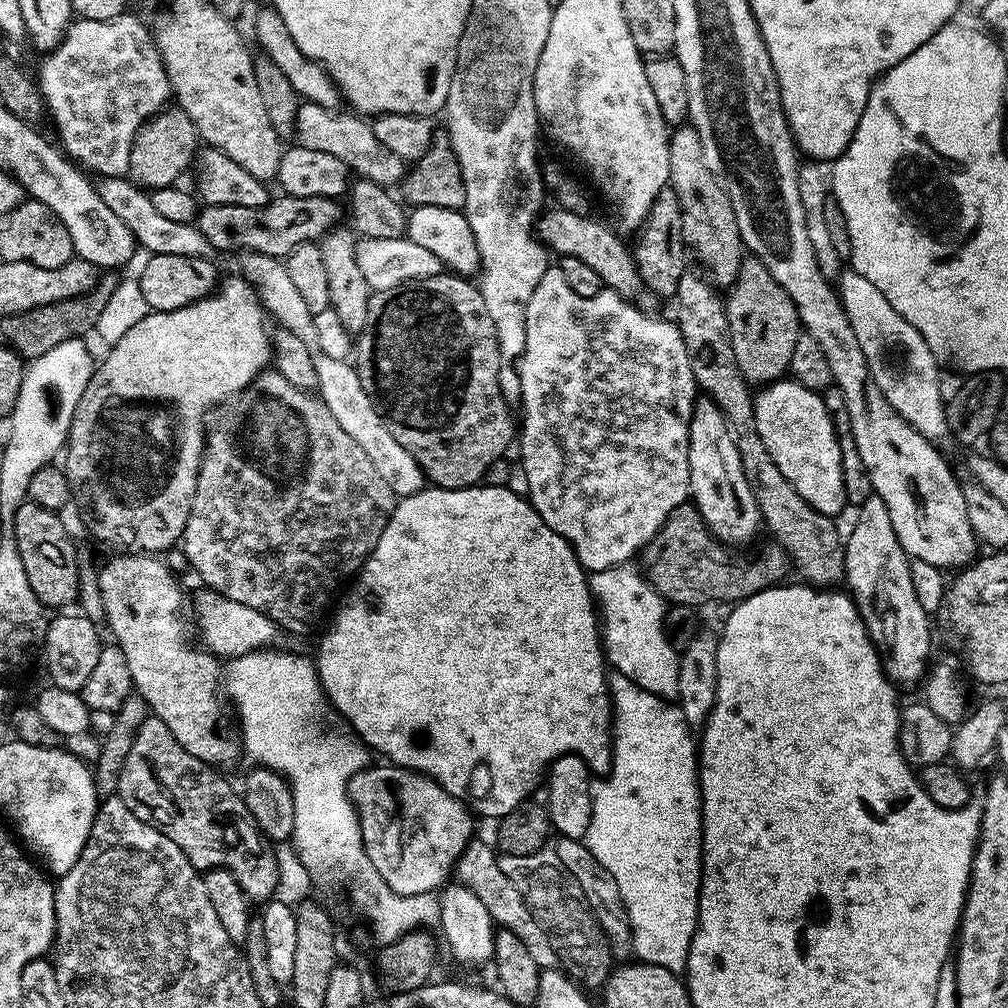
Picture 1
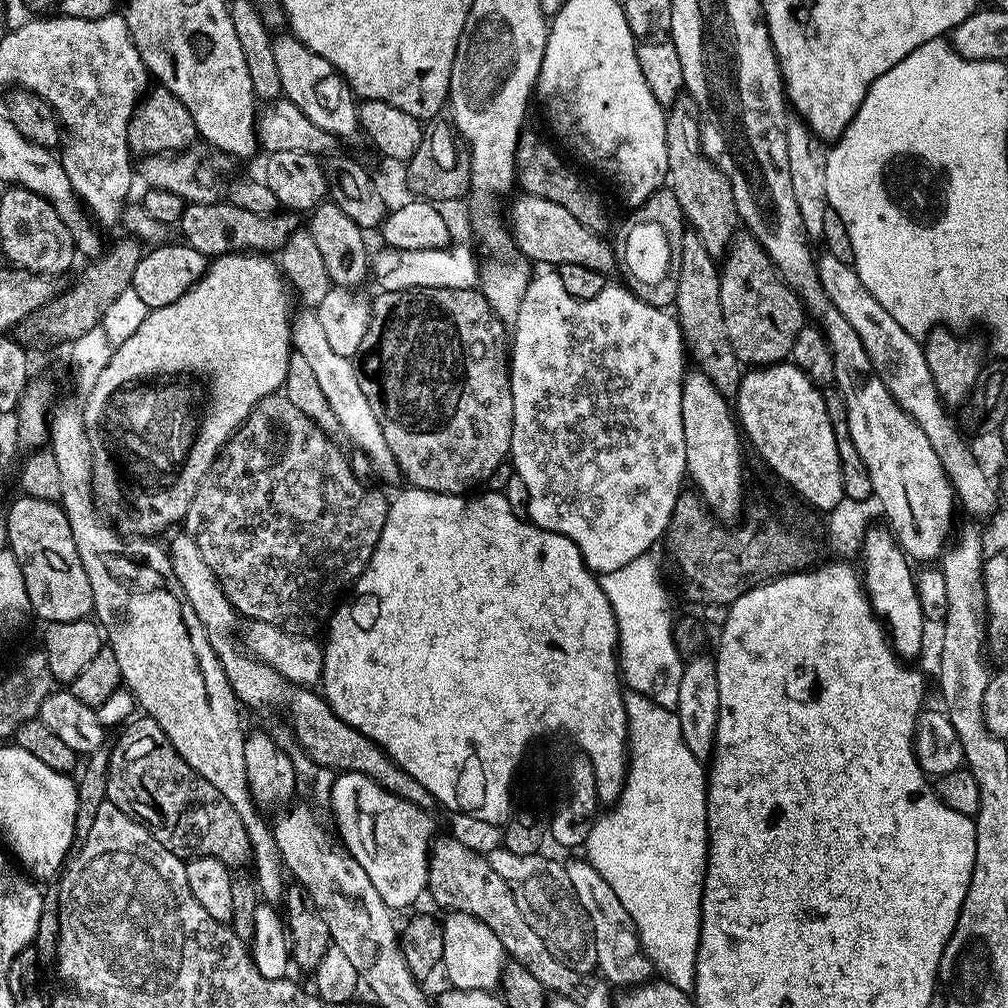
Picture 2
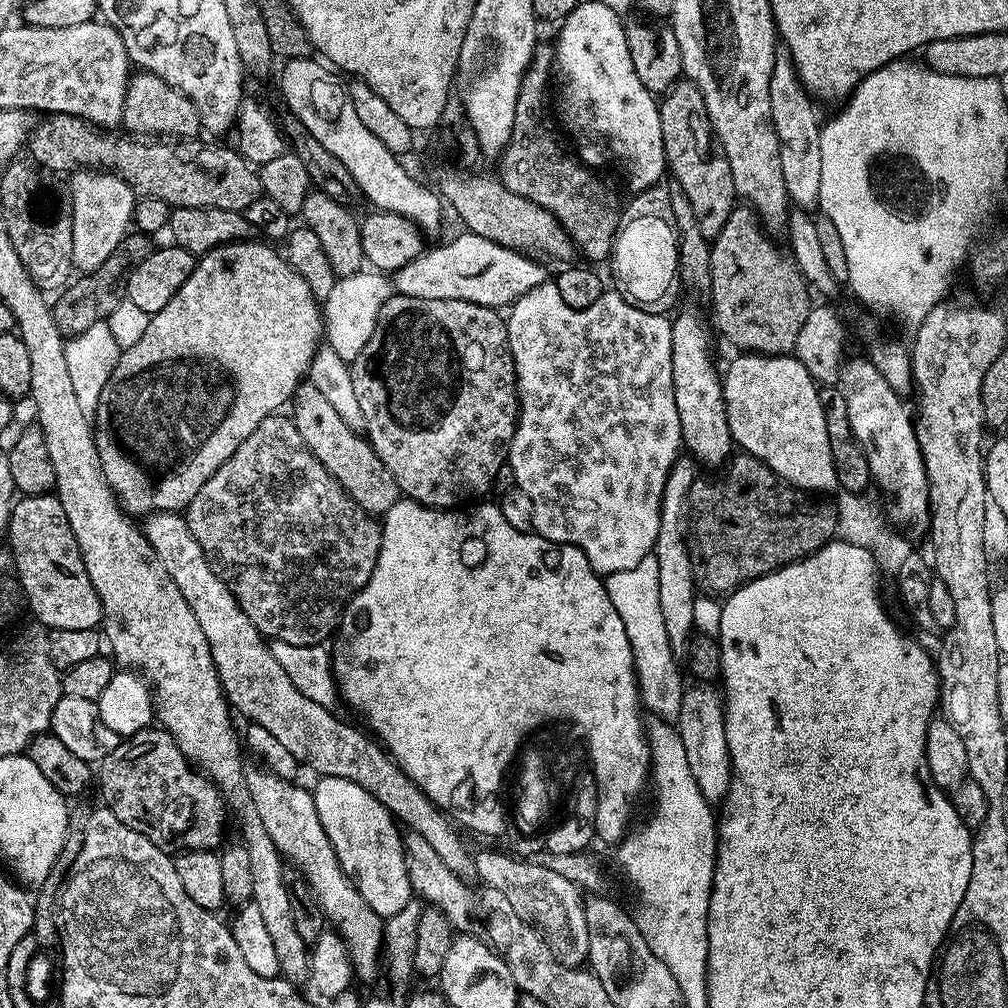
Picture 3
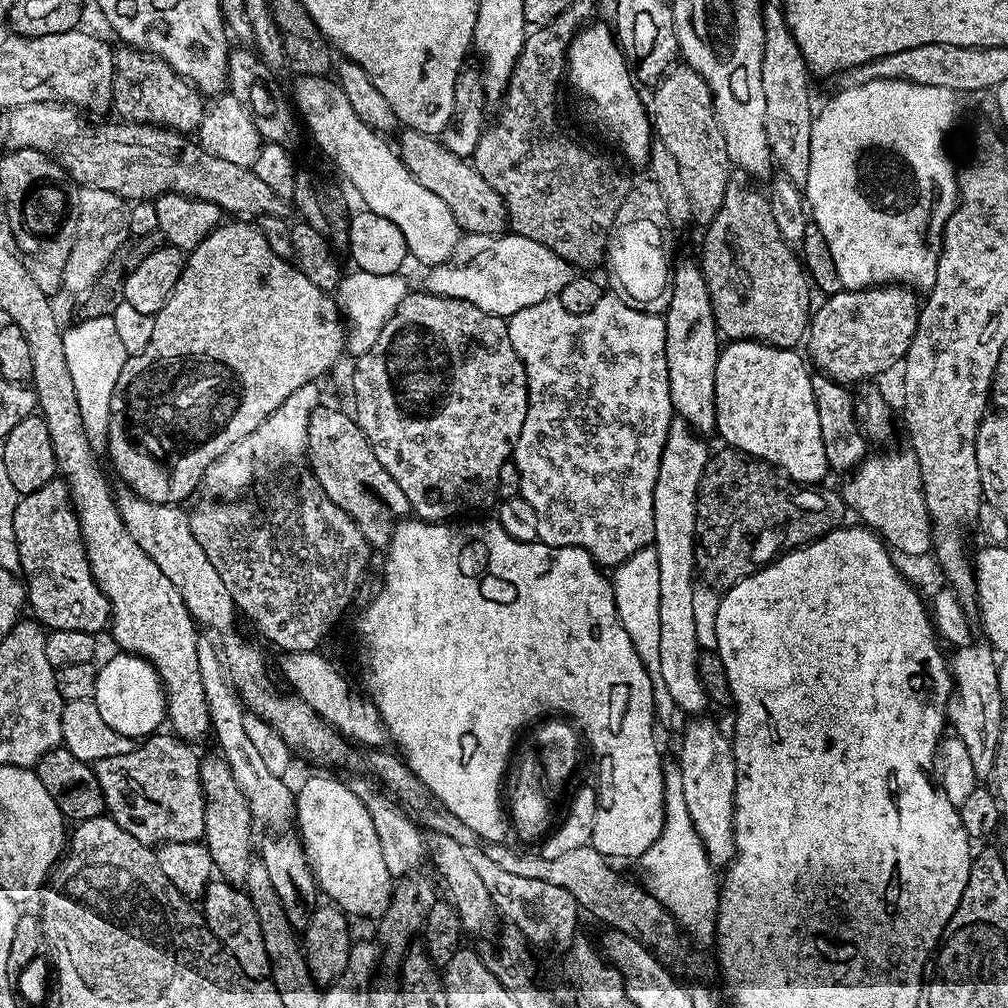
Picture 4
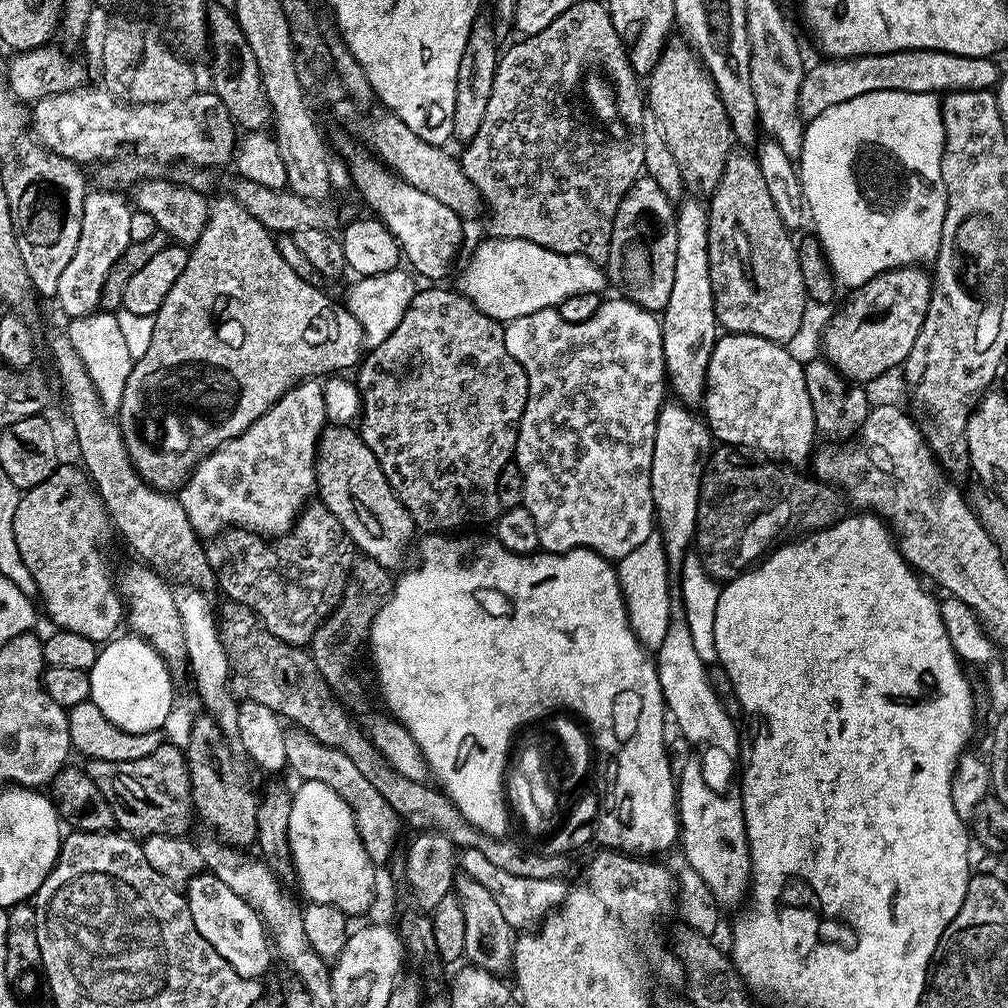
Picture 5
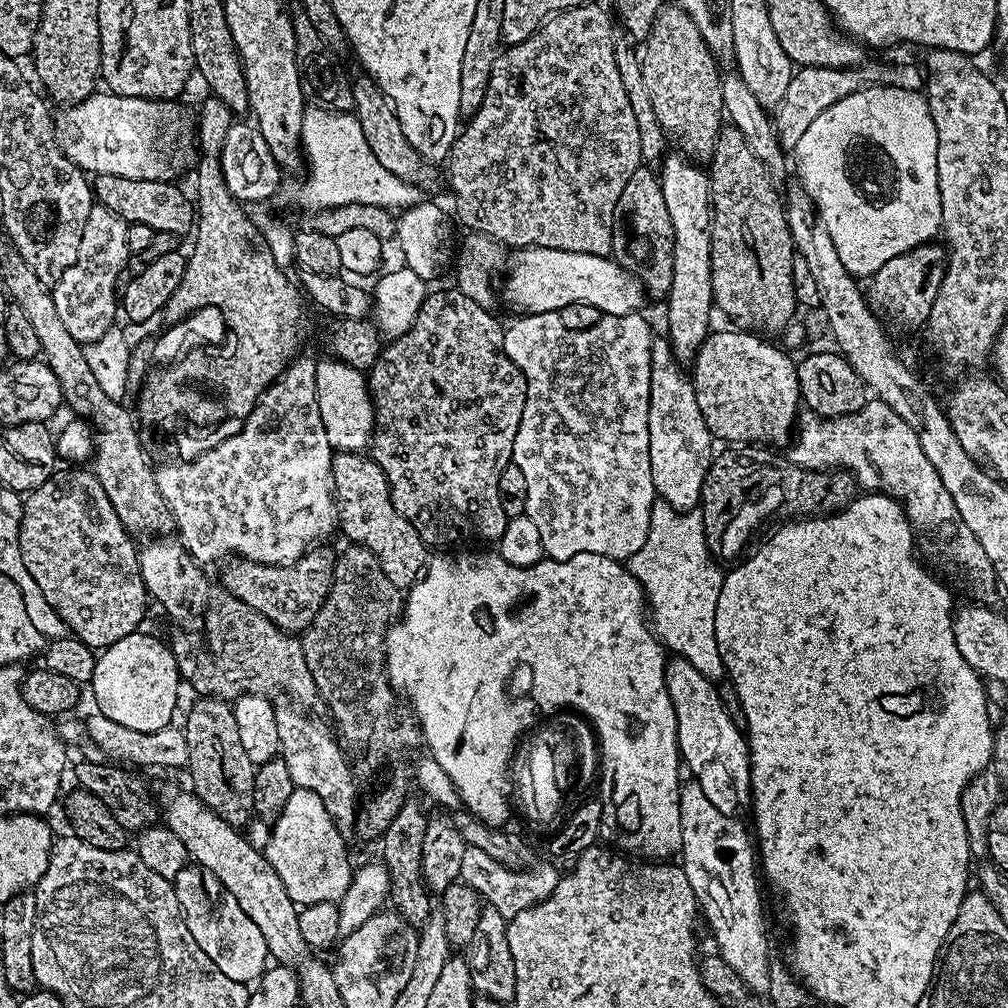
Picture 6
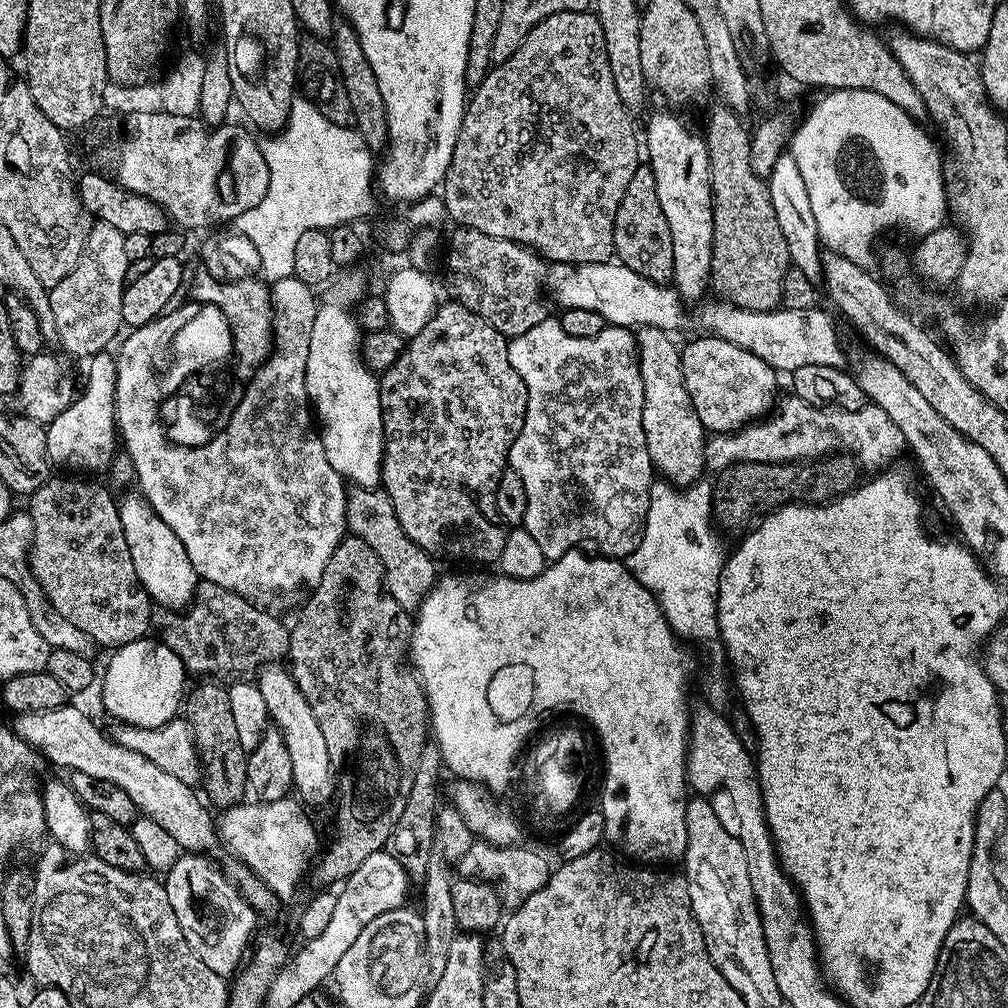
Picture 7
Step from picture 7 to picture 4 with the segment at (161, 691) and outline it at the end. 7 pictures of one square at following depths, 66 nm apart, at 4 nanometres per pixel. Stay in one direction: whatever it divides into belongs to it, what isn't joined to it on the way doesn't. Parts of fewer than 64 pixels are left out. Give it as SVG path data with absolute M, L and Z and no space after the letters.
M116 652L104 666L103 664L97 669L95 682L95 694L93 700L98 706L98 712L102 719L105 720L106 726L113 727L118 734L124 734L135 740L140 740L153 735L159 731L160 724L166 720L167 704L164 701L163 684L160 676L148 660L142 659L132 653Z

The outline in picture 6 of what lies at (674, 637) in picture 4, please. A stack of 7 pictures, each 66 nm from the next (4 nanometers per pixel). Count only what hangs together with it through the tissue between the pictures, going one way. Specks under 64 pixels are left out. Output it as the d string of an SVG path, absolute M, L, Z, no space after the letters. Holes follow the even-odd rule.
M656 338L652 342L652 370L650 372L650 474L654 478L656 495L674 506L679 512L693 511L700 503L702 486L706 482L706 474L712 465L714 455L714 438L702 419L702 409L698 407L698 398L691 379L680 368L676 355L672 353L672 345L667 339ZM672 658L664 665L666 670L666 690L676 715L676 741L680 747L680 759L683 767L692 771L691 779L702 786L702 794L722 810L722 814L739 817L740 811L749 807L752 798L752 763L748 757L748 742L741 725L732 721L724 700L715 683L707 680L690 662L683 658Z

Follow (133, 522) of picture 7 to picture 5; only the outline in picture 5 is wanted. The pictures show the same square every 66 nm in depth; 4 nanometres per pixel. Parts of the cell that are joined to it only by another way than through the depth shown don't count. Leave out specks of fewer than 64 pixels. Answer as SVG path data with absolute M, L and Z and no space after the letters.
M181 583L179 585L180 589L177 587L175 591L172 593L172 597L174 598L174 606L178 606L178 614L182 618L182 634L185 635L186 637L186 652L188 654L188 662L186 665L187 671L190 673L192 671L192 680L194 683L196 683L196 692L198 695L200 695L200 700L202 703L204 703L204 706L202 706L203 711L205 713L209 713L213 719L216 720L218 726L221 728L221 730L224 731L225 735L227 736L229 741L236 742L239 741L239 736L238 736L238 710L240 709L240 705L236 699L235 696L232 695L231 692L231 686L229 684L229 666L228 666L228 660L227 660L227 654L223 648L223 644L220 641L220 629L218 627L218 616L217 613L214 611L214 606L212 610L211 604L208 602L207 598L204 596L206 595L205 589L203 588L196 588L192 584L186 584L186 583Z

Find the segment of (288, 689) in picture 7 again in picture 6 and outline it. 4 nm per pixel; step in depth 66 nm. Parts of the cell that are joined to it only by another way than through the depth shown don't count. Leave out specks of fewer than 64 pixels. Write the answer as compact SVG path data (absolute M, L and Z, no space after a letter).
M283 703L276 704L279 759L286 762L290 778L296 787L318 794L337 828L348 830L348 827L351 824L353 827L358 820L358 785L352 774L352 765L339 739L331 731L328 733L319 724L319 719L313 718L306 711L300 711L291 703Z

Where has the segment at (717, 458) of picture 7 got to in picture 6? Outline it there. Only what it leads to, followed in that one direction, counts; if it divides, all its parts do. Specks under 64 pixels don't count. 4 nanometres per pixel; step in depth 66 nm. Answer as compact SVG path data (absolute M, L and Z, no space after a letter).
M879 398L869 399L868 404L862 406L862 410L845 416L819 416L817 412L801 411L791 444L792 449L786 452L787 463L815 472L843 470L854 477L857 485L865 493L890 496L898 501L904 507L904 513L912 527L914 544L919 555L929 565L937 564L940 568L949 568L950 571L956 572L957 578L968 584L969 590L977 596L977 601L987 601L987 596L992 591L997 591L996 571L990 558L986 556L986 550L982 548L982 542L978 542L970 526L962 522L958 506L954 506L954 498L950 498L946 486L942 486L942 478L938 478L938 470L934 470L930 458L926 458L926 453L922 451L922 442L918 442L918 434L914 434L914 430L906 426L906 421L894 414L890 406L886 406L886 402Z

